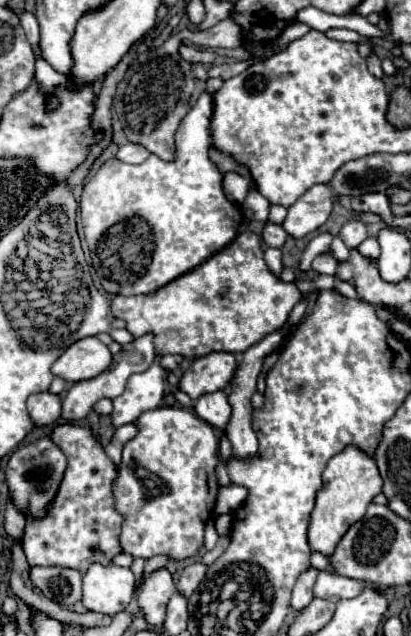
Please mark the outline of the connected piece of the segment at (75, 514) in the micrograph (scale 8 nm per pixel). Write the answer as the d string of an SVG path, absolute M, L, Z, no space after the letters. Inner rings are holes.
M58 423L48 435L66 455L68 467L58 487L56 499L48 505L44 517L26 513L26 529L22 537L22 549L28 563L34 565L60 565L86 571L92 563L112 565L112 559L120 555L120 527L124 517L116 511L112 499L112 483L116 481L116 469L108 459L102 443L94 437L90 427L74 423Z

